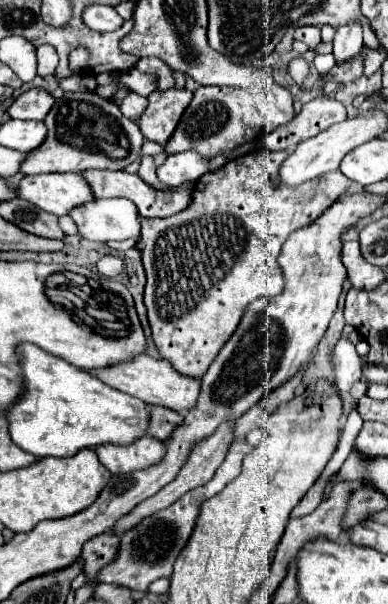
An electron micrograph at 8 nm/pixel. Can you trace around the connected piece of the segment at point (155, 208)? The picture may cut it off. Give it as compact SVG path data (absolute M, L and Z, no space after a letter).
M85 171L83 177L89 181L93 193L103 199L103 197L125 197L125 199L131 199L137 209L139 209L139 215L141 217L147 217L147 219L157 219L157 217L171 217L179 211L183 211L189 203L191 203L191 191L189 189L169 189L169 191L159 191L159 189L153 189L151 185L147 185L139 175L131 175L131 173L125 173L125 171Z

